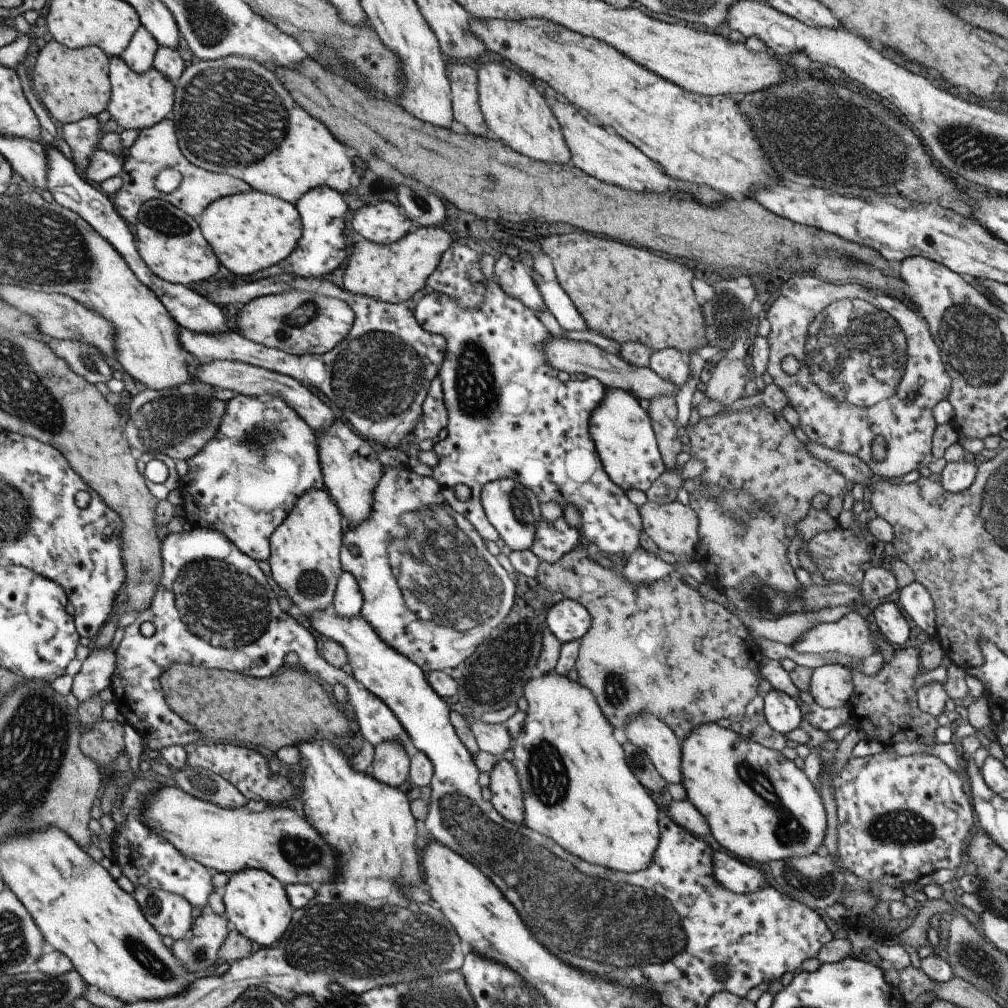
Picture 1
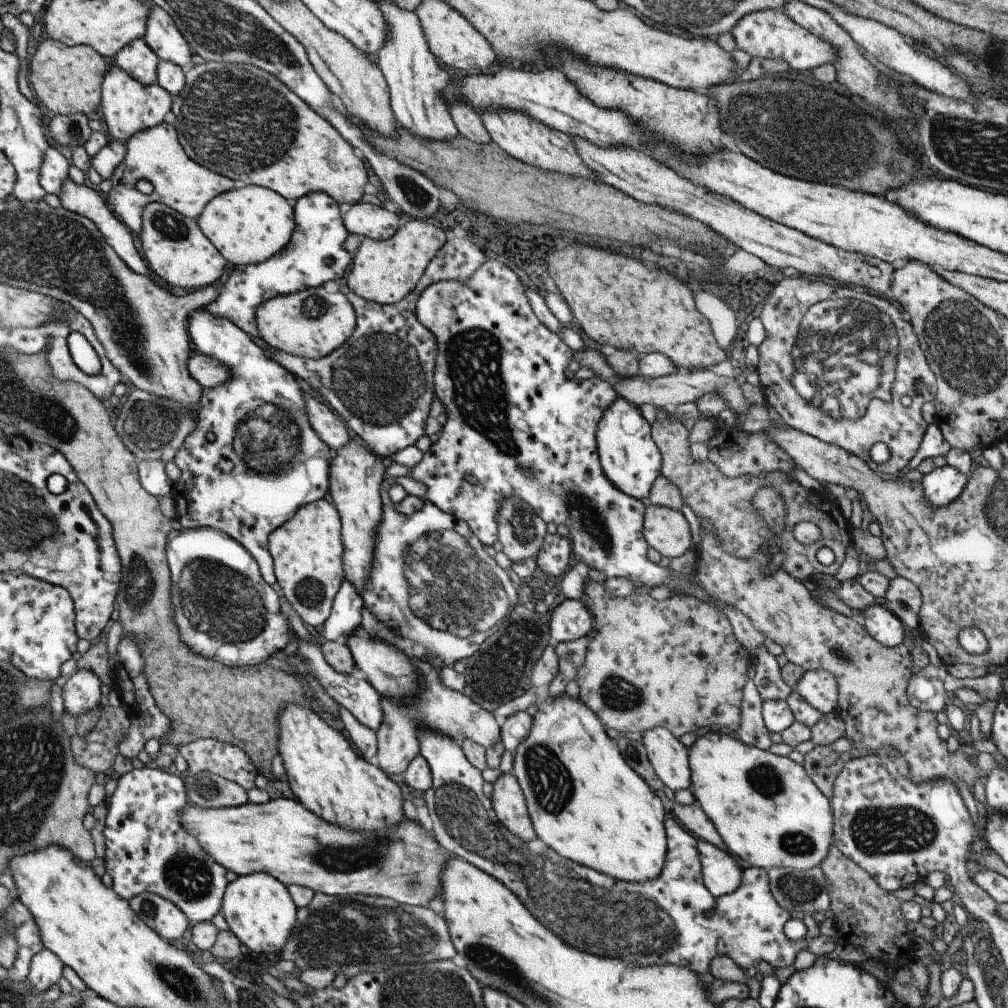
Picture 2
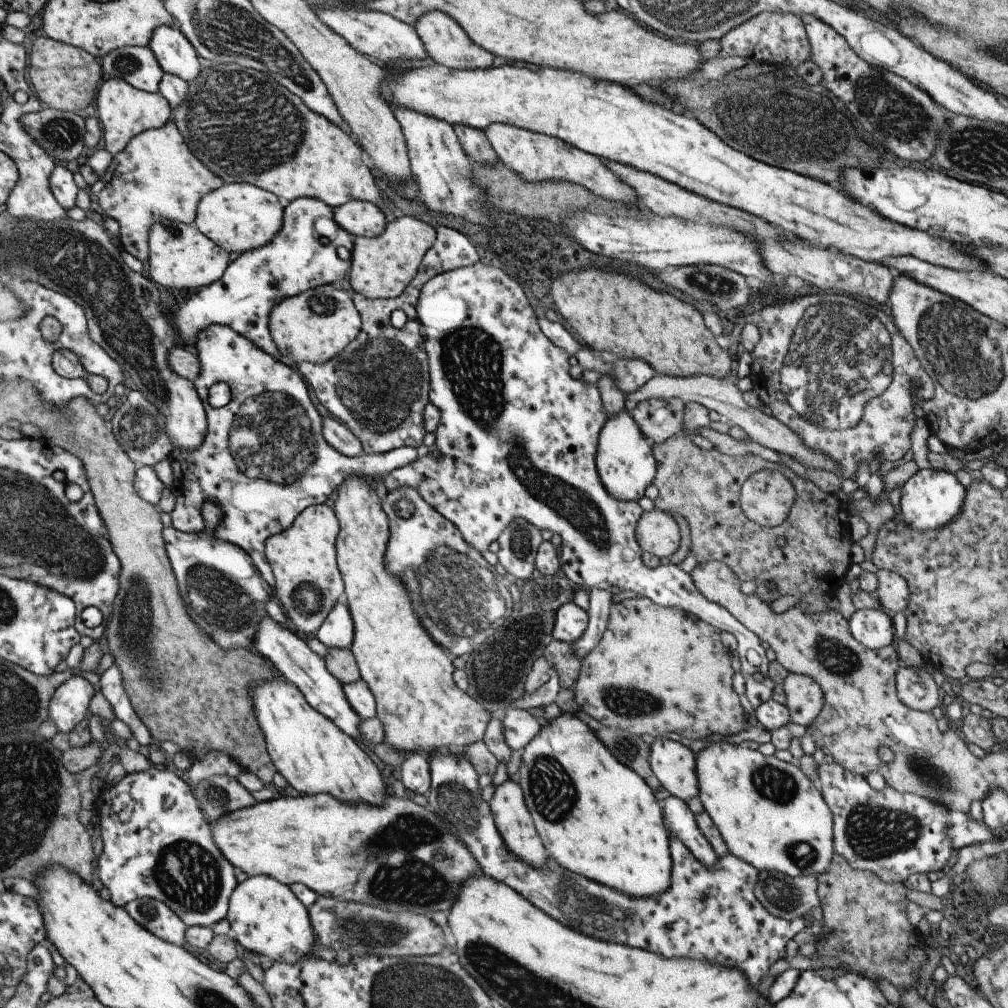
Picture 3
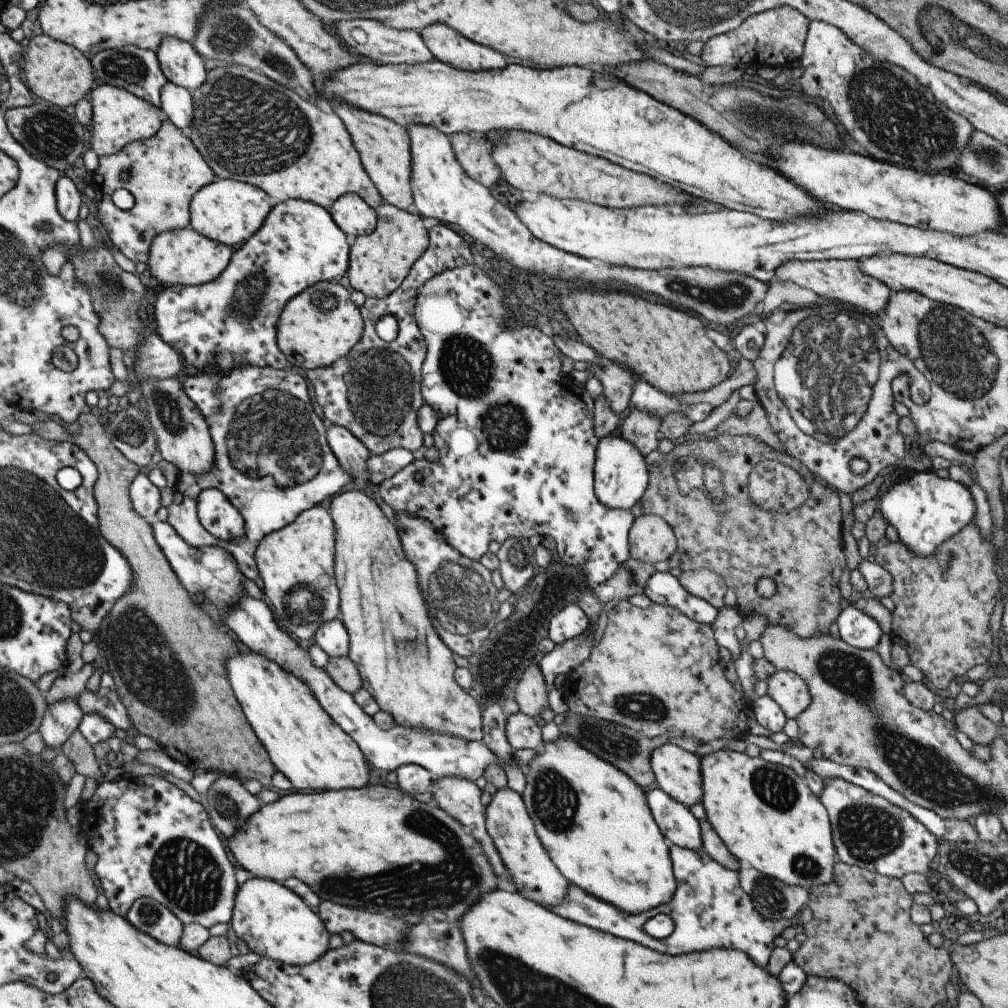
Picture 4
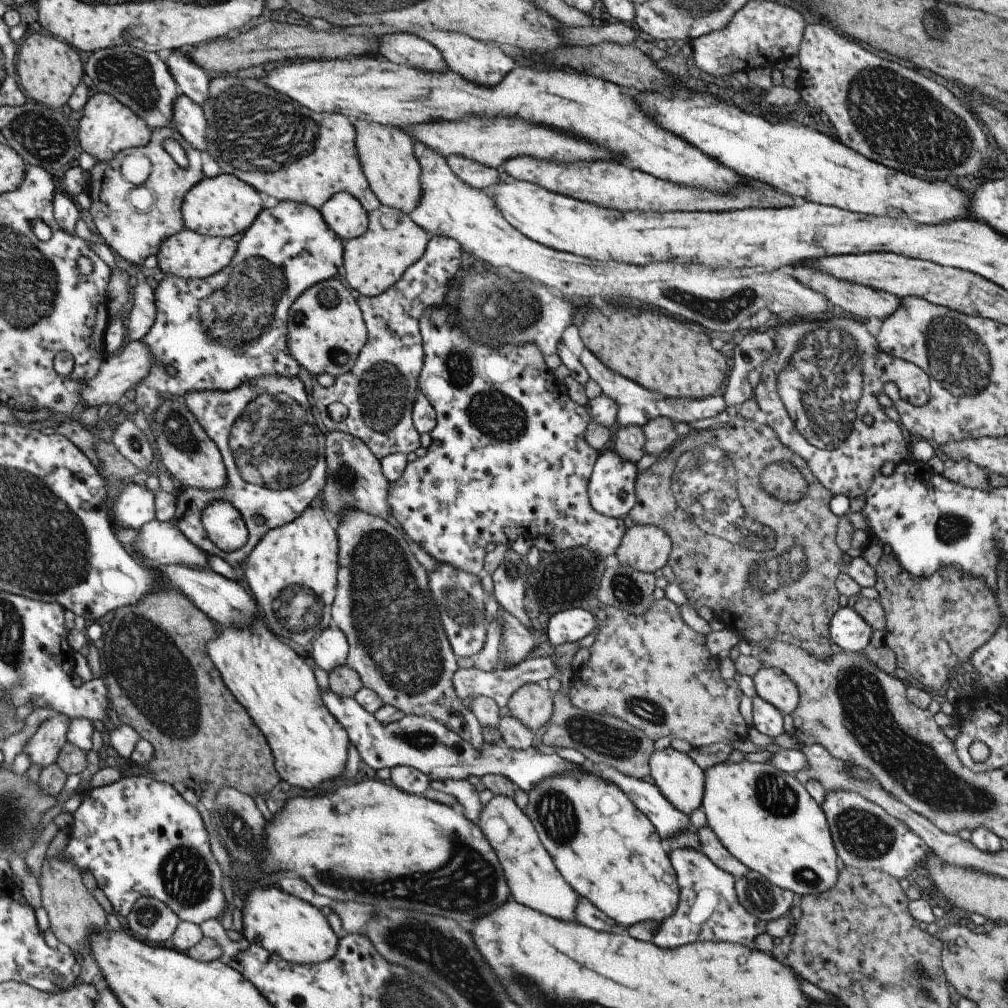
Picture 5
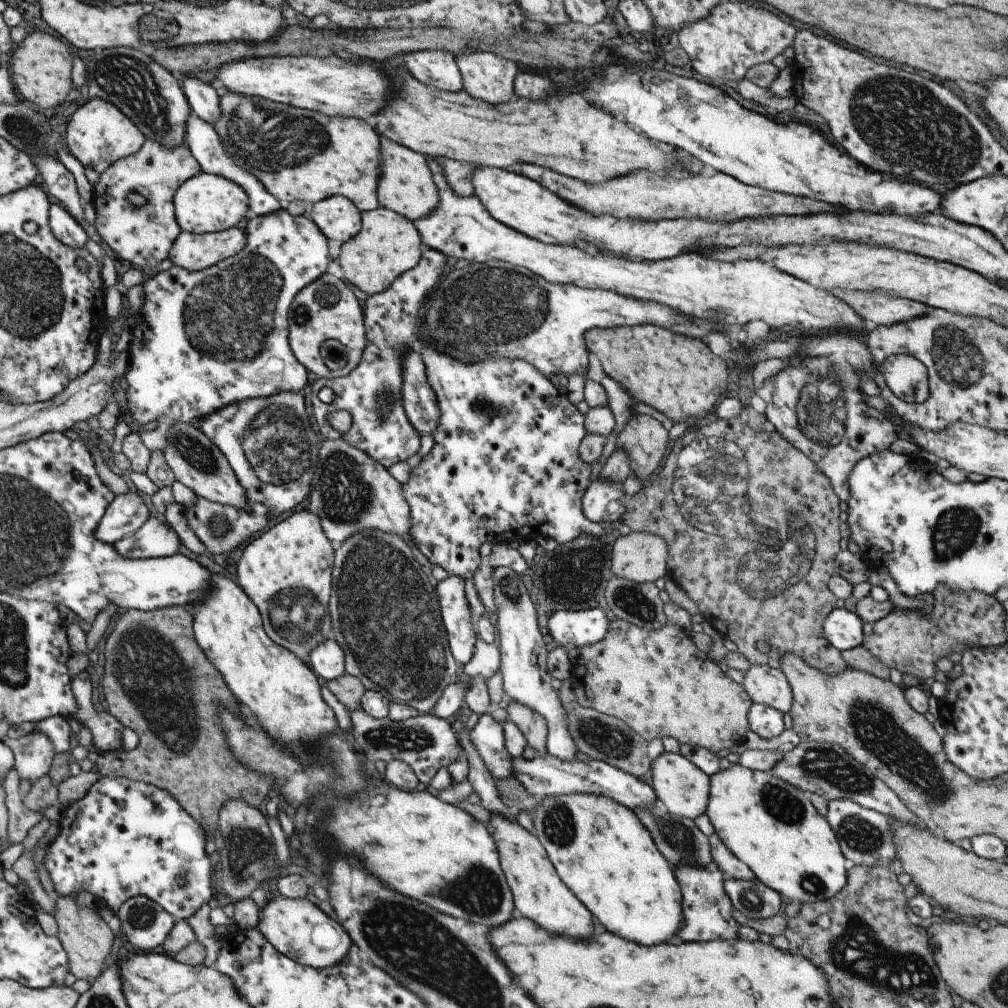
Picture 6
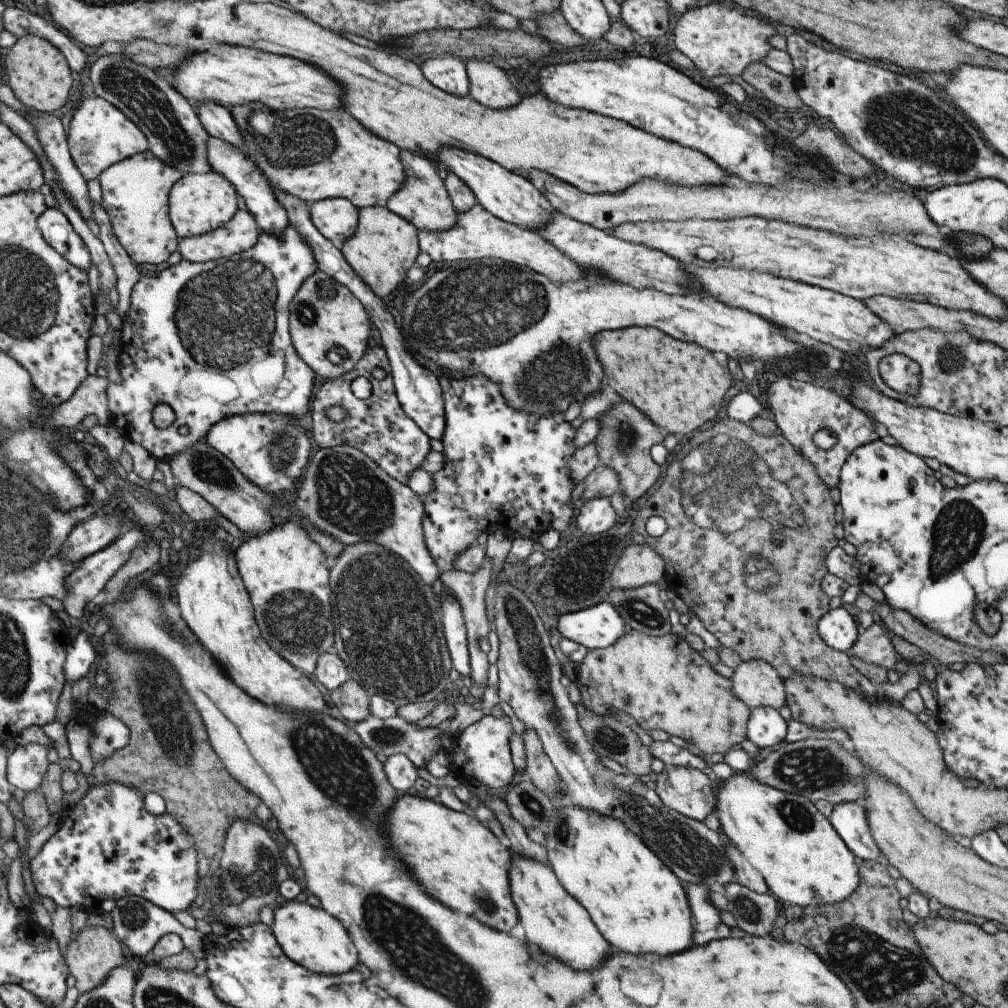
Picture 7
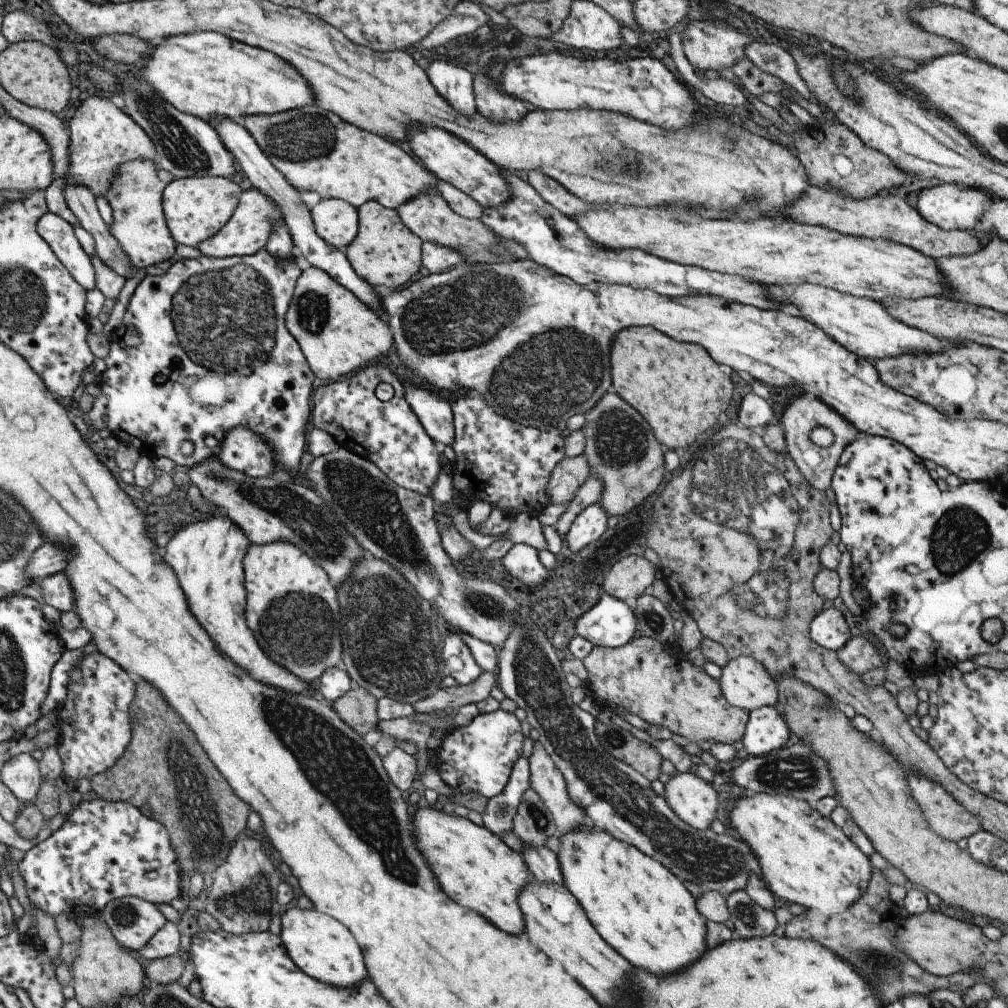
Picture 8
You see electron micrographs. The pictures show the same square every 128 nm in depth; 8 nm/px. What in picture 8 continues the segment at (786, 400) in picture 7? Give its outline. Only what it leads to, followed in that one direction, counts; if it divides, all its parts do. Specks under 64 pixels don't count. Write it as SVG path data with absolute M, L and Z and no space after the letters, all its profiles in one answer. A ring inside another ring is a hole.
M798 396L791 400L783 409L781 423L784 425L784 438L787 444L786 450L790 453L801 473L807 478L811 487L825 491L831 487L835 468L838 466L839 458L843 450L851 442L854 442L859 434L859 430L842 417L835 408L828 406L818 398L808 398L808 396ZM817 426L825 426L834 432L834 443L828 448L820 448L810 441L810 432Z

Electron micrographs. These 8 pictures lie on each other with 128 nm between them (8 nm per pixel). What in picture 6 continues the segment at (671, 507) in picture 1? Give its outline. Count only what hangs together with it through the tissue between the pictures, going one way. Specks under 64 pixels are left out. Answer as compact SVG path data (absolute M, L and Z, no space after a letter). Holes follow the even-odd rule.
M632 531L613 542L611 571L635 583L655 582L667 572L669 546L650 531Z

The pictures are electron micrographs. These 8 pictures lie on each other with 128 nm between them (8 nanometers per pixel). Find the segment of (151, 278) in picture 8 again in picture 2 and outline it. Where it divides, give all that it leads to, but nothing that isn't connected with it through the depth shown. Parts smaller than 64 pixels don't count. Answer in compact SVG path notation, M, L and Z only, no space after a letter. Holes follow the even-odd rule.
M318 191L293 202L293 209L295 227L287 246L264 262L237 267L220 288L220 296L200 308L210 311L214 316L230 319L257 342L260 342L255 321L258 305L278 295L320 287L327 280L342 278L352 262L349 252L344 248L349 232L343 223L345 207L342 204L329 194Z

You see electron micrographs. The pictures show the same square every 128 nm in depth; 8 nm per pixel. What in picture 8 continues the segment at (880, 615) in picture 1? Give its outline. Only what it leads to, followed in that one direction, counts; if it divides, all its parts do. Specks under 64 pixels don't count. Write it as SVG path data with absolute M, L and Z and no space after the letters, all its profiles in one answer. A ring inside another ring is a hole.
M835 607L824 609L810 625L813 641L829 651L840 650L851 638L850 626Z

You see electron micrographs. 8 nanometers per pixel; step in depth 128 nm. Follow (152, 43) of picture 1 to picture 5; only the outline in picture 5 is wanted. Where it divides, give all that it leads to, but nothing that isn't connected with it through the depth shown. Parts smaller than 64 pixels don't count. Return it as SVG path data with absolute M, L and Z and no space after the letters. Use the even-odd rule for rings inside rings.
M130 45L100 49L92 53L83 69L91 88L96 92L114 95L134 114L140 115L152 130L173 126L173 104L180 92L167 64L157 52L143 51Z

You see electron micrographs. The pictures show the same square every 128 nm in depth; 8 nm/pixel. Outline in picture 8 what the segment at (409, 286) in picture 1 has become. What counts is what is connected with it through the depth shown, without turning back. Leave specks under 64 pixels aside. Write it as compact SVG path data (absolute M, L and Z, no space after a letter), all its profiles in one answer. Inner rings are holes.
M368 201L357 208L359 229L356 238L344 248L351 267L359 277L377 290L385 291L404 286L420 270L423 240L414 234L399 217L396 209L389 209L379 202Z

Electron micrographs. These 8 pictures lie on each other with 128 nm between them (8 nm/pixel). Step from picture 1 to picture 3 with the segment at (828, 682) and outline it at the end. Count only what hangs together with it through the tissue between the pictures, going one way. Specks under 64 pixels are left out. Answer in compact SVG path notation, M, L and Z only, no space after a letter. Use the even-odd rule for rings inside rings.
M790 673L783 682L790 723L810 725L822 712L825 694L820 683L810 675Z

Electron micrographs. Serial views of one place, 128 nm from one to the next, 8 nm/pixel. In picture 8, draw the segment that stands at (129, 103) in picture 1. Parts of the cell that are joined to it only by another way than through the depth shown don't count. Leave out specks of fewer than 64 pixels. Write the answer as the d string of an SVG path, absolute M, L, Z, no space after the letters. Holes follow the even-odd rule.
M93 95L82 101L70 119L70 126L67 129L69 130L69 176L54 179L42 192L45 194L48 211L65 218L74 226L77 218L68 210L65 203L65 182L68 179L88 187L96 198L98 195L107 198L110 181L121 164L128 161L154 160L155 146L146 131L128 116L116 100L104 96Z

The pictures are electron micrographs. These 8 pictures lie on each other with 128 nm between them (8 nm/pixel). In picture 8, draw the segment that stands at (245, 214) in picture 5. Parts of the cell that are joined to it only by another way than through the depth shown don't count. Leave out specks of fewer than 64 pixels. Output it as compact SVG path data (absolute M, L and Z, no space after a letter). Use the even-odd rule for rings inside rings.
M195 175L173 180L163 190L165 219L177 244L196 246L213 237L229 220L238 206L241 189L233 178Z

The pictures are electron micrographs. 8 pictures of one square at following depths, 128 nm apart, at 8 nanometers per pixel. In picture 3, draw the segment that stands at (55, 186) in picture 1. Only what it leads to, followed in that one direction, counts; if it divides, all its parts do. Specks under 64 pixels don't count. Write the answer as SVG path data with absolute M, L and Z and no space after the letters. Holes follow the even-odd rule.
M214 324L197 334L194 344L202 370L194 386L207 416L207 433L198 448L191 451L174 449L168 456L174 475L172 492L176 504L170 513L172 527L182 532L200 533L205 529L200 510L205 501L217 503L223 511L223 520L213 530L213 538L243 548L260 571L262 578L272 587L275 576L265 555L267 538L286 530L294 519L310 505L330 503L346 476L355 474L374 483L393 470L412 464L417 459L416 449L405 446L387 453L362 454L349 457L338 452L321 433L322 416L310 401L307 383L296 370L282 363L267 352L260 350L249 338L237 333L234 328ZM216 382L226 382L231 390L231 399L225 406L215 408L208 403L208 389Z

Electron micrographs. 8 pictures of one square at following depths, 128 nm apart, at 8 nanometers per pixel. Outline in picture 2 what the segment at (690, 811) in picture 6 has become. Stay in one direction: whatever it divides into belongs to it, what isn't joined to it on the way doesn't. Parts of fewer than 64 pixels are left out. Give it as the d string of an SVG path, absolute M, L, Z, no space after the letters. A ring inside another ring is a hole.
M656 726L642 734L641 743L647 750L649 761L660 780L677 790L691 786L689 750L667 728Z

